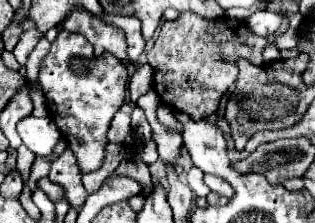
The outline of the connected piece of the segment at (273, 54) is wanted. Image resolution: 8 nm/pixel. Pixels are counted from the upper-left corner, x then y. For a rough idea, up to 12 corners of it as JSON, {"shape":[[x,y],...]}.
{"shape":[[268,36],[263,51],[263,63],[267,64],[281,58],[276,47],[275,36]]}

